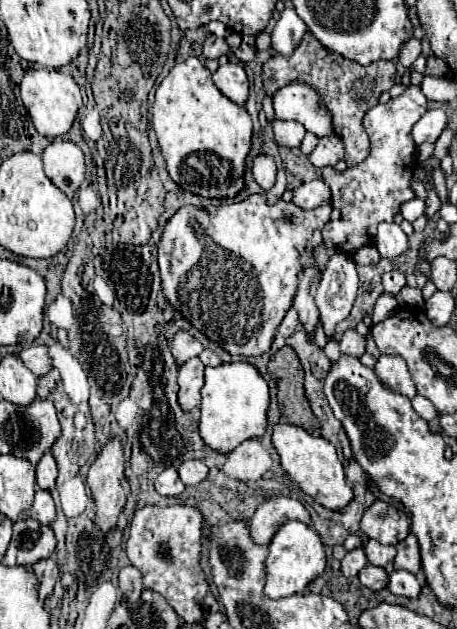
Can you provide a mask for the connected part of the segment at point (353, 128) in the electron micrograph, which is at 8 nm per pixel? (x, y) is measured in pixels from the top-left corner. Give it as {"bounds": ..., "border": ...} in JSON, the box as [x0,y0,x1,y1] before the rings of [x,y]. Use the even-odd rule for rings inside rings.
{"bounds":[263,32,395,168],"border":[[[309,32],[303,36],[301,44],[295,48],[295,52],[285,58],[283,54],[273,54],[263,64],[263,86],[267,94],[275,94],[279,86],[285,86],[287,82],[311,82],[321,96],[325,106],[329,108],[333,116],[335,134],[345,144],[345,162],[349,168],[361,164],[369,156],[369,136],[363,128],[363,116],[369,108],[373,108],[379,102],[379,96],[389,90],[395,84],[395,64],[393,62],[373,62],[369,66],[361,66],[357,62],[347,62],[345,58],[339,58],[337,54],[325,50]]]}

